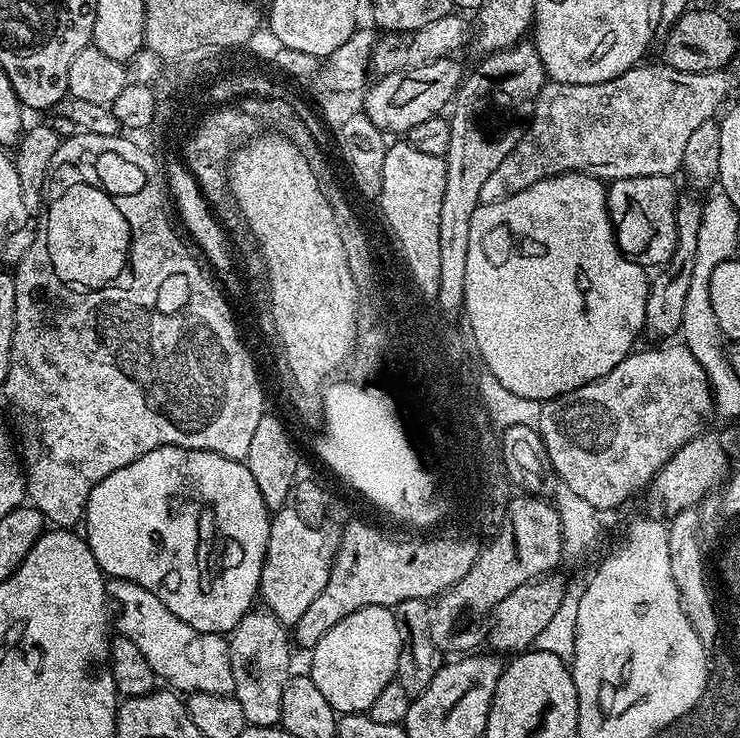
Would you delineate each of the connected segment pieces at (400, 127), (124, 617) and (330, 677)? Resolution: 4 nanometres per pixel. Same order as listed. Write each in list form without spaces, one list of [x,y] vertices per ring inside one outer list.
[[[456,58],[432,60],[417,68],[390,72],[386,76],[379,77],[375,81],[377,84],[363,93],[365,96],[362,110],[381,132],[407,134],[414,126],[418,126],[418,122],[426,122],[426,118],[441,115],[455,101],[465,75],[465,69],[460,69]]]
[[[129,580],[107,581],[108,598],[120,613],[115,613],[114,628],[119,635],[130,638],[138,650],[142,650],[146,662],[150,662],[150,670],[161,681],[164,680],[169,689],[180,694],[205,692],[226,696],[234,693],[234,670],[230,666],[227,639],[219,632],[203,632],[194,630],[182,618],[170,614],[150,590],[138,586]]]
[[[379,604],[366,606],[338,622],[334,630],[326,630],[322,638],[310,649],[314,686],[326,697],[326,702],[338,714],[367,713],[378,698],[378,693],[396,679],[400,657],[402,633],[391,607]]]

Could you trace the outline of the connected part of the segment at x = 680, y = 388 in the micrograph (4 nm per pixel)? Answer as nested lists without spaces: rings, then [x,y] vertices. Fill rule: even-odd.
[[[672,343],[676,344],[669,348],[633,351],[610,374],[541,403],[538,431],[544,439],[546,454],[550,454],[553,470],[573,497],[584,499],[597,510],[616,508],[639,488],[647,489],[665,462],[705,431],[704,419],[714,412],[706,370],[683,343]]]

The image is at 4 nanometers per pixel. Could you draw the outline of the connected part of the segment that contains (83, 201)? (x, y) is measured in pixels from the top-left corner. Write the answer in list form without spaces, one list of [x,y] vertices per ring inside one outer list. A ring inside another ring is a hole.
[[[74,188],[70,190],[54,208],[42,210],[42,214],[50,214],[50,252],[56,262],[58,274],[64,278],[80,278],[86,284],[94,284],[88,274],[94,270],[84,270],[92,268],[90,264],[84,264],[84,246],[86,250],[102,250],[102,260],[96,258],[102,264],[96,264],[96,274],[98,280],[102,282],[104,278],[112,274],[120,274],[116,268],[120,266],[120,260],[124,256],[124,246],[126,246],[126,226],[120,218],[118,211],[119,203],[104,198],[100,192],[92,188]],[[86,242],[86,244],[84,244]],[[86,274],[86,276],[84,276]]]

